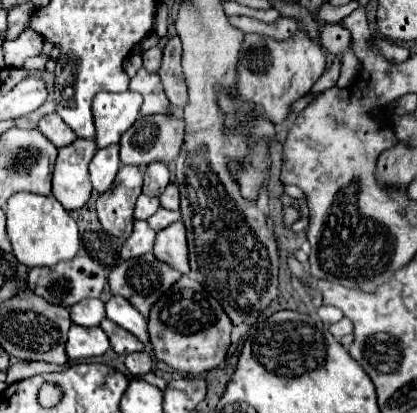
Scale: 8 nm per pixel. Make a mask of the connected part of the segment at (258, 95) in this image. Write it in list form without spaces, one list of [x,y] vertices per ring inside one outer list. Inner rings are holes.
[[[297,31],[281,41],[261,33],[247,33],[241,47],[243,49],[237,65],[237,91],[245,101],[253,101],[263,107],[267,119],[273,119],[273,123],[285,121],[291,103],[307,95],[313,83],[325,71],[327,59],[323,49],[303,31]]]

